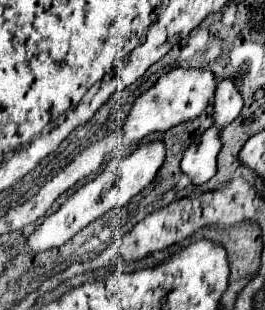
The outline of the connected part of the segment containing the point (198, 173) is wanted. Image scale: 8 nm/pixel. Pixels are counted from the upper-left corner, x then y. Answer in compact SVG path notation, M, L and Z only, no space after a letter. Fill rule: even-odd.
M215 128L205 130L183 154L181 174L189 178L193 186L201 186L209 182L217 172L217 152L221 148L219 132Z

